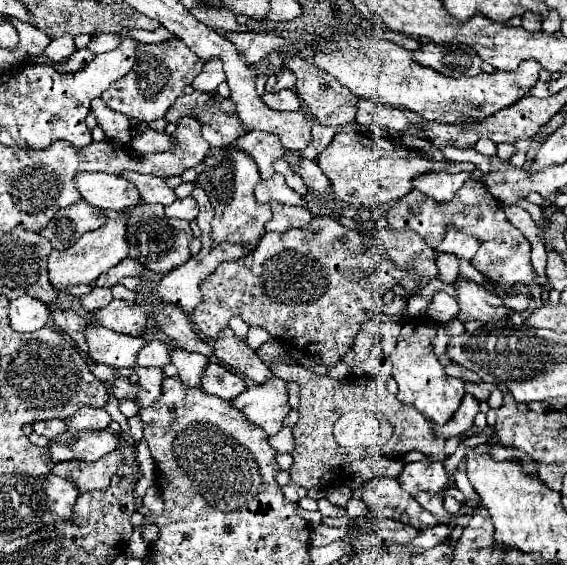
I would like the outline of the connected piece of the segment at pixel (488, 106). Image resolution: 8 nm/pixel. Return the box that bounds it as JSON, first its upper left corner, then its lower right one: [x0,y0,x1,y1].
[313,32,541,124]

